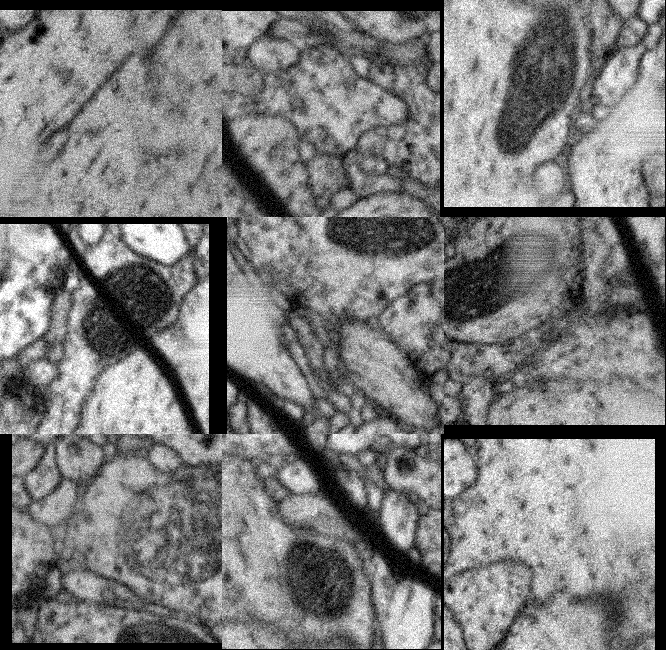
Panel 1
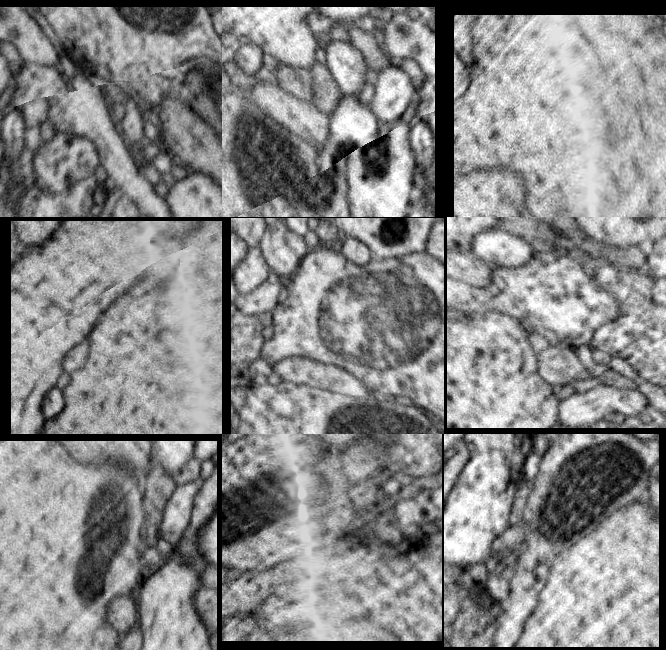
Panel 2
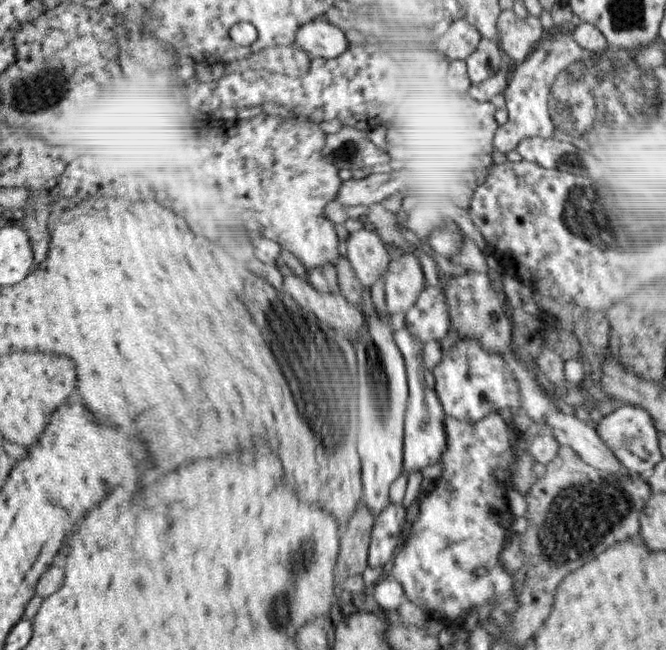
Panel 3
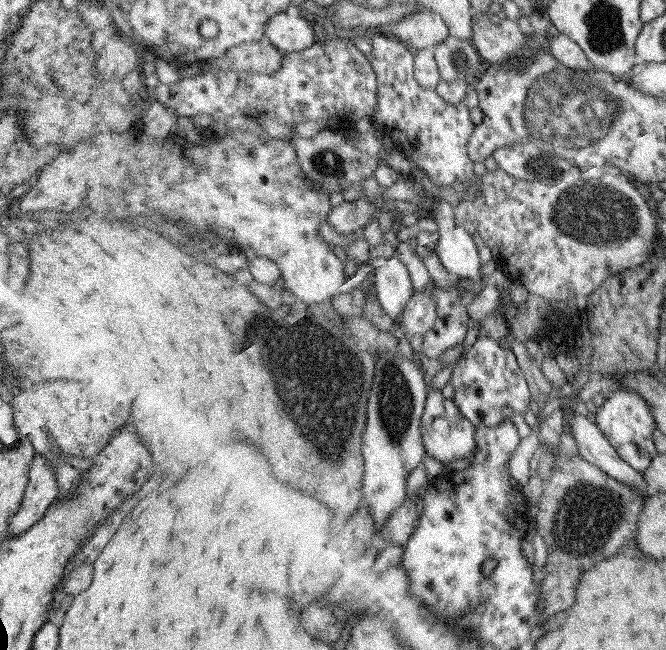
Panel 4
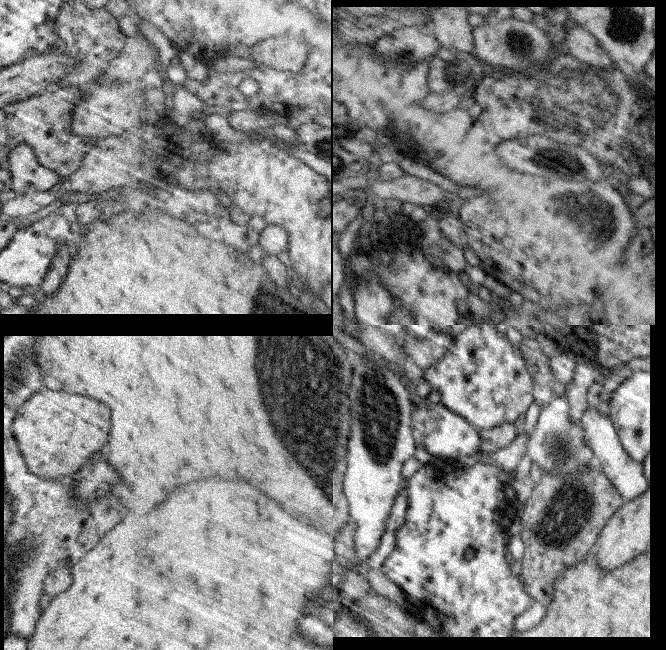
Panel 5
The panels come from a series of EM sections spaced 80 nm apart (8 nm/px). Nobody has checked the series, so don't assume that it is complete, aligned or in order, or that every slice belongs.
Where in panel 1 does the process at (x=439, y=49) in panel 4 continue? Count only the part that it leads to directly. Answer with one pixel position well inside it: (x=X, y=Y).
(x=42, y=482)

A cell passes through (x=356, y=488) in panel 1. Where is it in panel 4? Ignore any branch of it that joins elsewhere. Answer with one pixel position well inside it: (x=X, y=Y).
(x=394, y=286)

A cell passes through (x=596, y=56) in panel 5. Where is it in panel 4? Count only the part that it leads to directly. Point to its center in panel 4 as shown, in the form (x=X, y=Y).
(x=569, y=53)

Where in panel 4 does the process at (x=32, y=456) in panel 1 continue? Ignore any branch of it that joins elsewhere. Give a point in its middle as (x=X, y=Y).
(x=425, y=30)

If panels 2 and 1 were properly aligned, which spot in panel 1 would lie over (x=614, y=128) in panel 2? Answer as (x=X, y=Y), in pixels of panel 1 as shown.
(x=630, y=562)

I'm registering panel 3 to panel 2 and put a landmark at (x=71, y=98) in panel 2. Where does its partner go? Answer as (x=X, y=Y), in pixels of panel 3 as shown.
(x=470, y=315)

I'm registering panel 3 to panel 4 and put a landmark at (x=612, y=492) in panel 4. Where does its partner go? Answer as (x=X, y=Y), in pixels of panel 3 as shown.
(x=609, y=495)

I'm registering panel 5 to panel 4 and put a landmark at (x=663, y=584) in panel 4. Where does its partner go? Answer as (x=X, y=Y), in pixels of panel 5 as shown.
(x=628, y=583)

